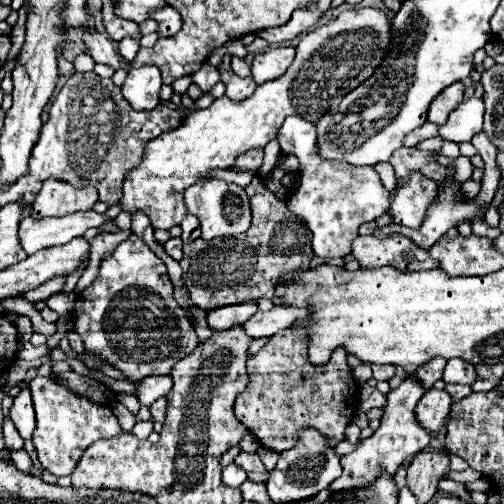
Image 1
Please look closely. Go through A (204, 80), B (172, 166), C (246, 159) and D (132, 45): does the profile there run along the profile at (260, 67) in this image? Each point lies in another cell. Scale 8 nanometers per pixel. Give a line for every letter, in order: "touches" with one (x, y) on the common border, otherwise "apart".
A: apart
B: touches (283, 72)
C: apart
D: apart

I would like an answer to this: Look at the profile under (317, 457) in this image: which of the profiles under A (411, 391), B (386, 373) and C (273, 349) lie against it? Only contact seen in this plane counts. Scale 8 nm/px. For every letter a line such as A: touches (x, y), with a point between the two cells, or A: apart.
A: touches (340, 473)
B: apart
C: touches (316, 430)

